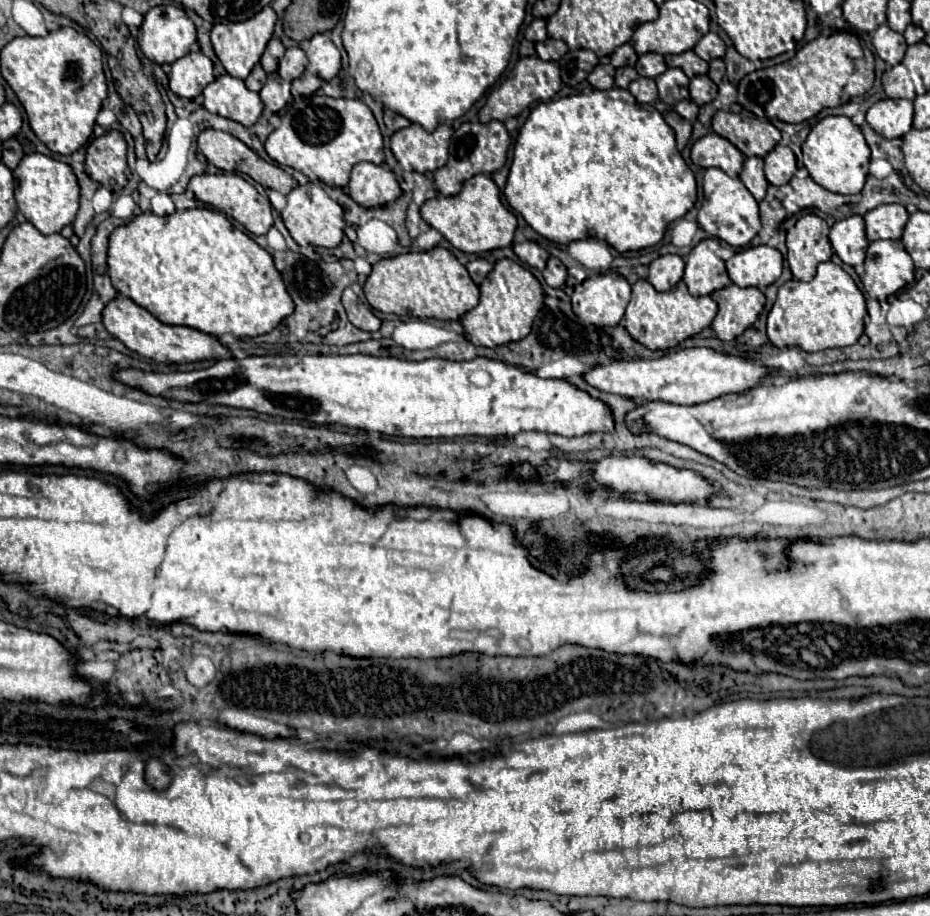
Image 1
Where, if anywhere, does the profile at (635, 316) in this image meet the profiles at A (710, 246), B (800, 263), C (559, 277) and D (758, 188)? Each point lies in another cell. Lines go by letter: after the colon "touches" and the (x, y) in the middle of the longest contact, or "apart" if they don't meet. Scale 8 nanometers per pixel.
A: touches (690, 293)
B: apart
C: apart
D: apart

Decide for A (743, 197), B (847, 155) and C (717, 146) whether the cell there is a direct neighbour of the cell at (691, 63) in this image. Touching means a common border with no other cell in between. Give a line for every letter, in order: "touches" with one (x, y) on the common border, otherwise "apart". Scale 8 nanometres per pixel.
A: apart
B: apart
C: apart

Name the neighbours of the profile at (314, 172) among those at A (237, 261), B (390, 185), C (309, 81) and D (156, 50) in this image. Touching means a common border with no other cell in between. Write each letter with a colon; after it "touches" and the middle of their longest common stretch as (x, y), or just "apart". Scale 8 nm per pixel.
A: apart
B: touches (358, 163)
C: touches (304, 95)
D: apart

